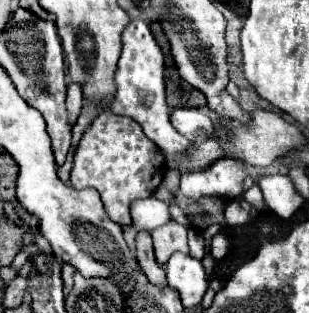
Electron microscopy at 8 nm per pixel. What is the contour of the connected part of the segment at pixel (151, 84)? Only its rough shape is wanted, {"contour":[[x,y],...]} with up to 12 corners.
{"contour":[[141,18],[123,32],[115,114],[171,158],[193,140],[171,124],[165,58]]}

